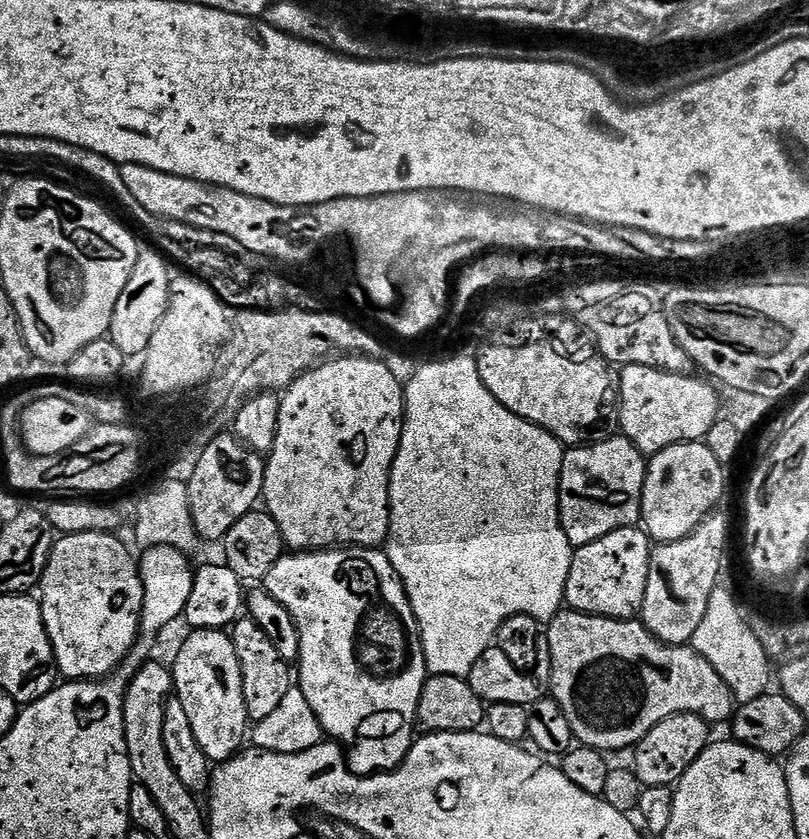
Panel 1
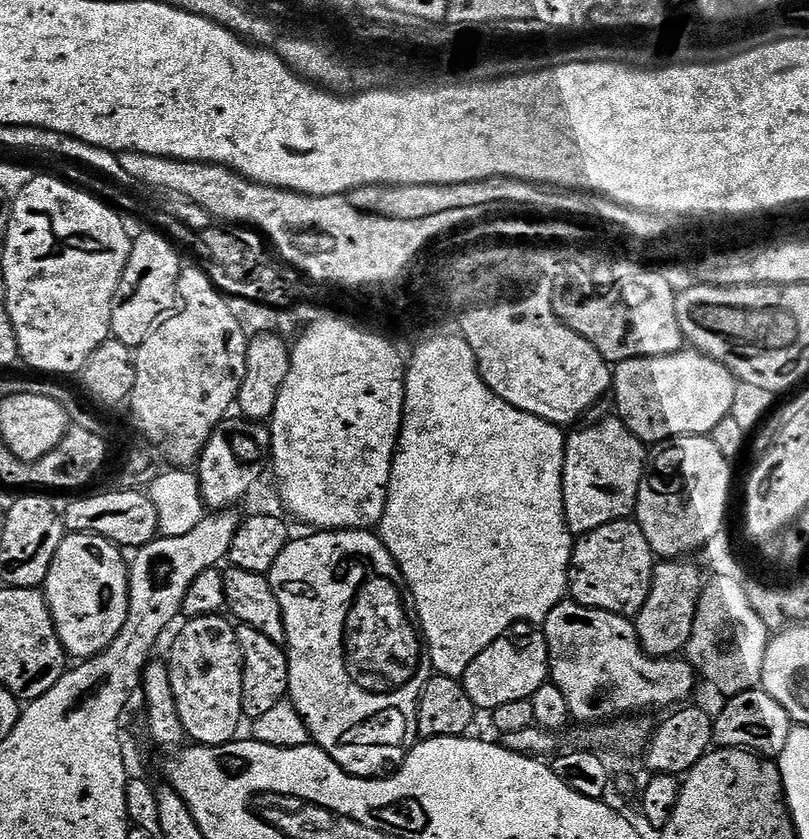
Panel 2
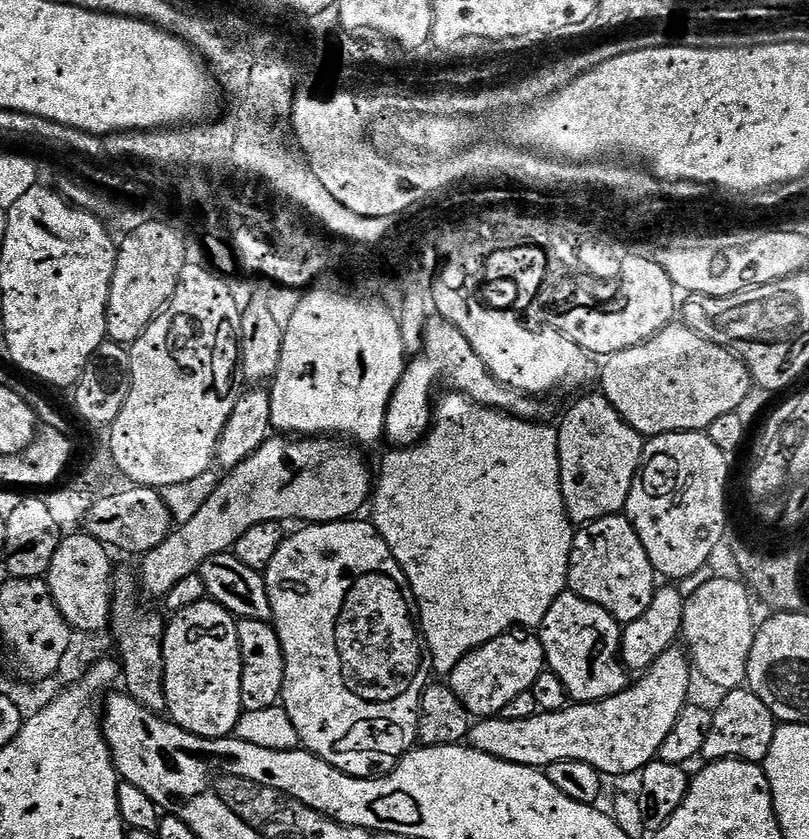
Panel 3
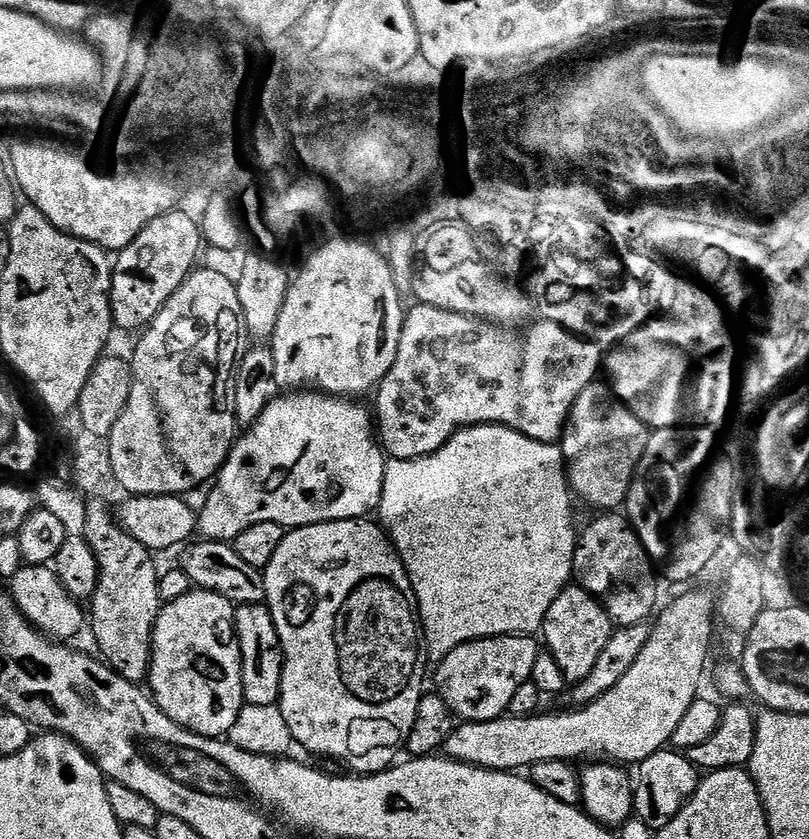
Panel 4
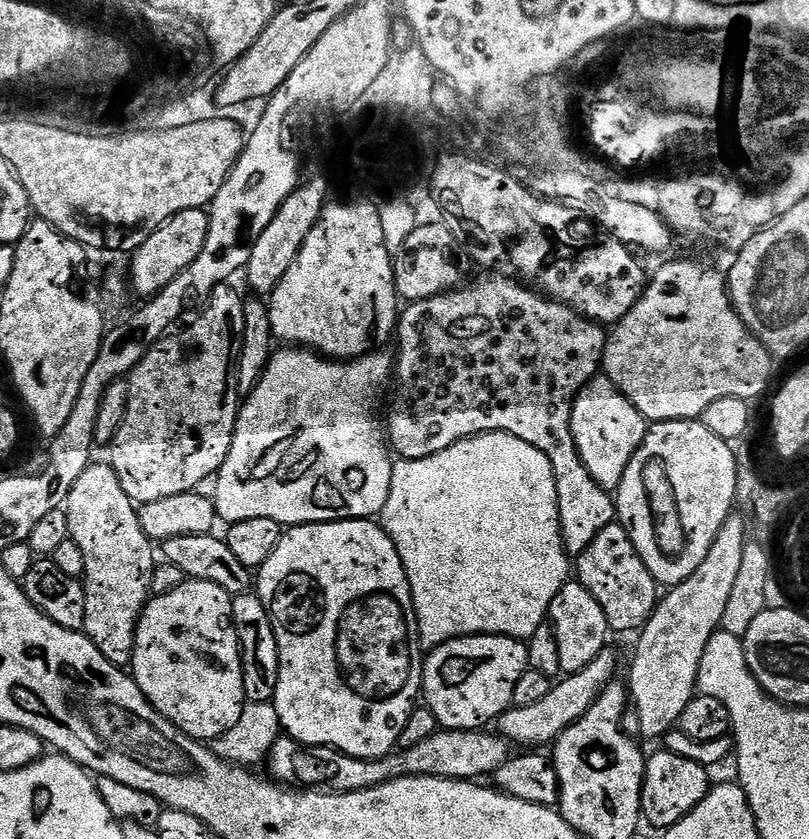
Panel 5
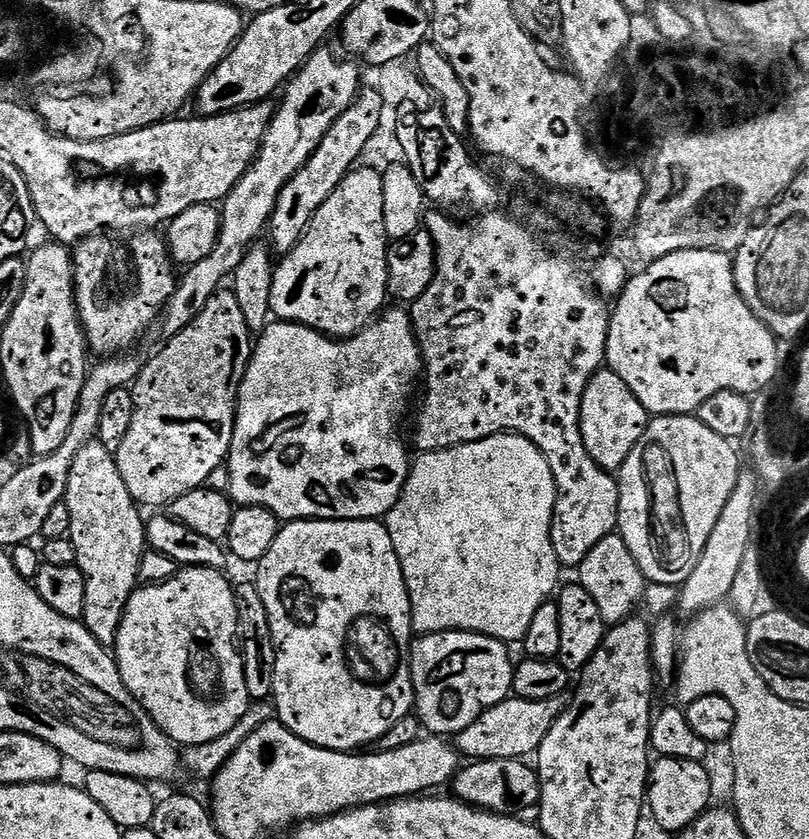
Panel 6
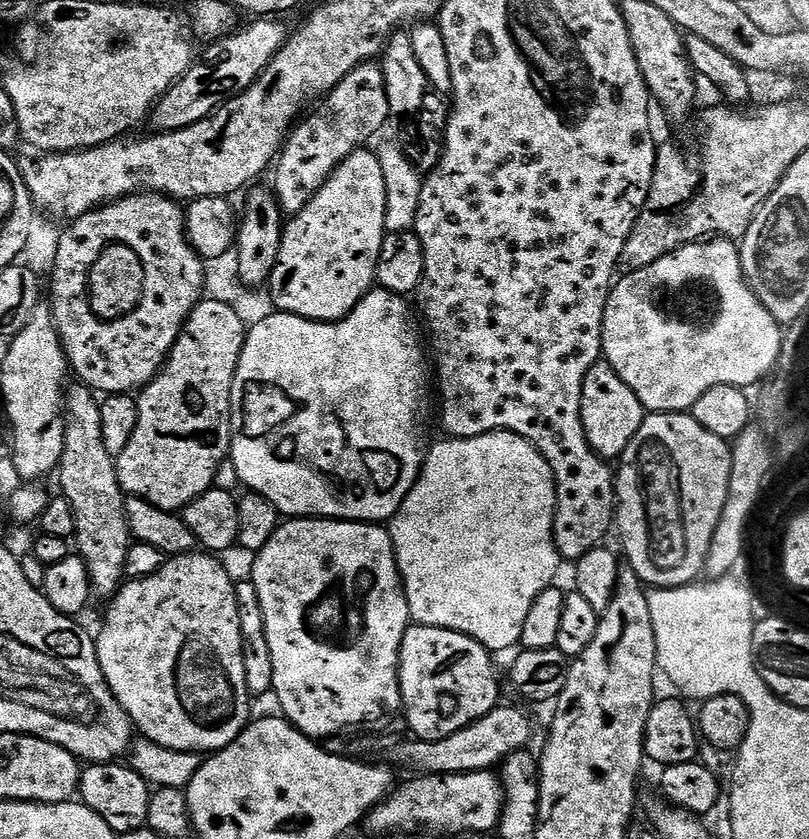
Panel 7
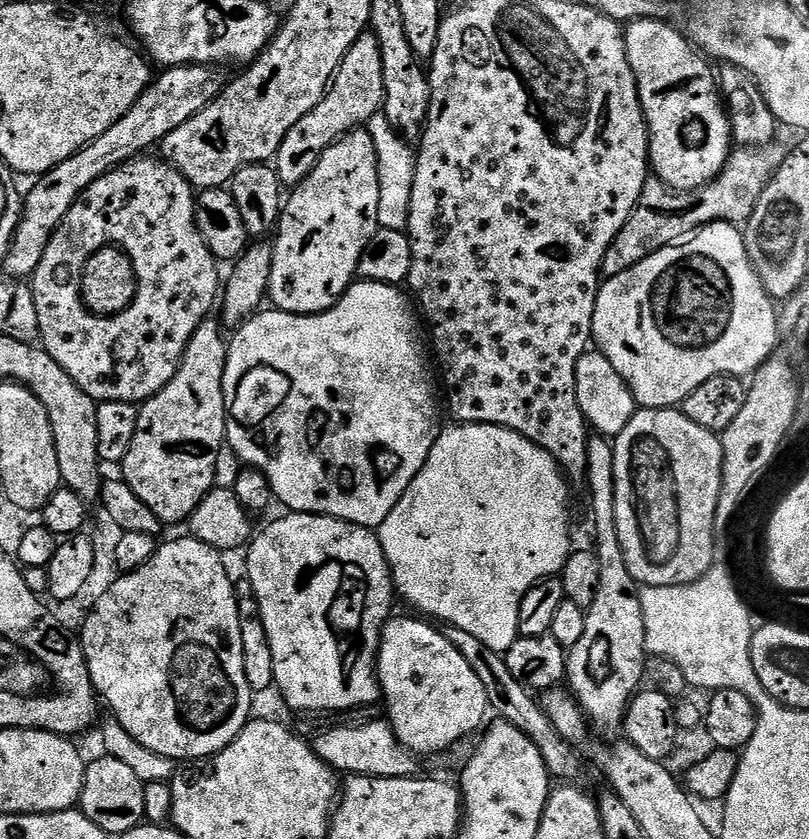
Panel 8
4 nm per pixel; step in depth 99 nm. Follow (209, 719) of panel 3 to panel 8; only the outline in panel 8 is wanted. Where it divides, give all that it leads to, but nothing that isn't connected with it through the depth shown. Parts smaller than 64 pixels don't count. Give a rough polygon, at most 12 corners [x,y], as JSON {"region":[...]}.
{"region":[[185,534],[78,632],[142,746],[215,757],[253,715],[240,602]]}

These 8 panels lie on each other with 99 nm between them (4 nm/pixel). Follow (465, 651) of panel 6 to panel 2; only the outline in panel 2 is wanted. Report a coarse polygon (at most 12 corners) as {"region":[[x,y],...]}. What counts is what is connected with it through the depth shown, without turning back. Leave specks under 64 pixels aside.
{"region":[[490,642],[462,683],[477,709],[531,700],[549,679],[548,647]]}

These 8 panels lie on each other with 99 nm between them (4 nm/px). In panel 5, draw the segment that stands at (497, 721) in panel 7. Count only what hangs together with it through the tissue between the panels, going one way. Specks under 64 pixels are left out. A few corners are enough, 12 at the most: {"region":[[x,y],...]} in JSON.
{"region":[[615,654],[557,679],[498,718],[513,745],[551,745],[615,677]]}

